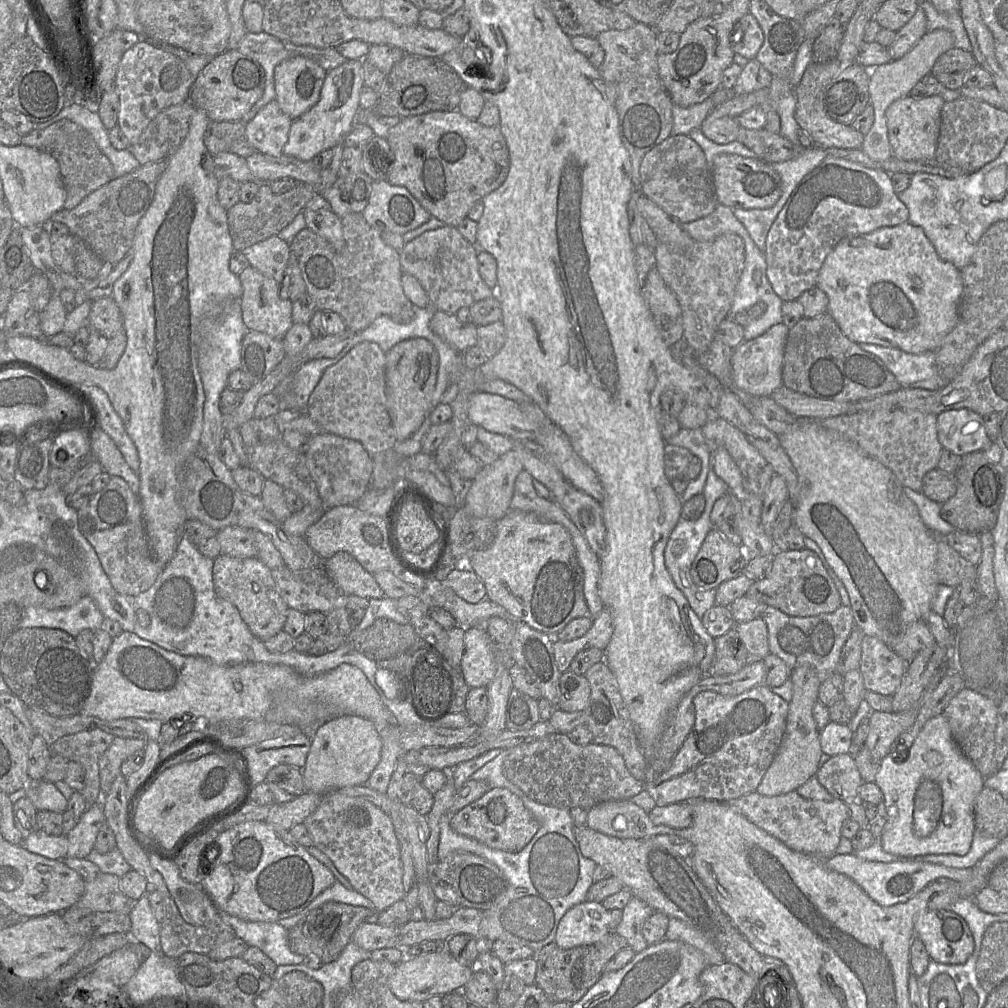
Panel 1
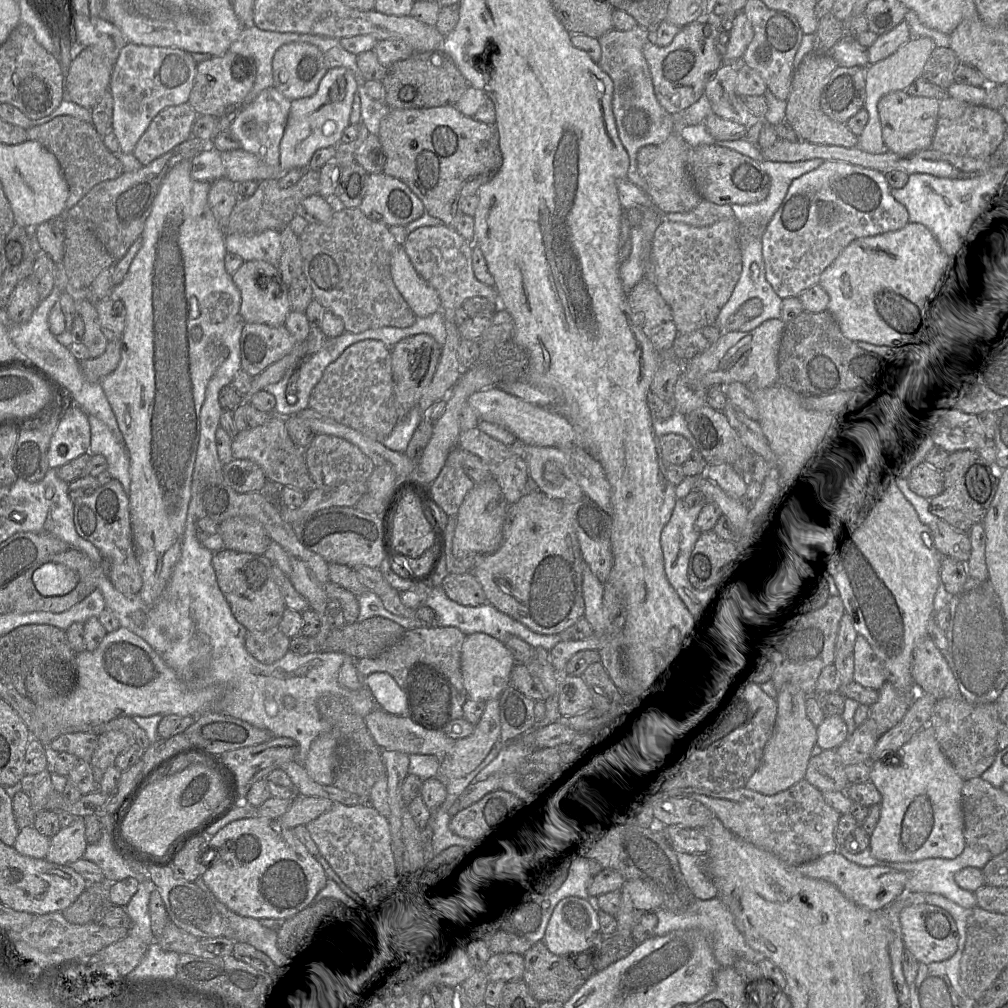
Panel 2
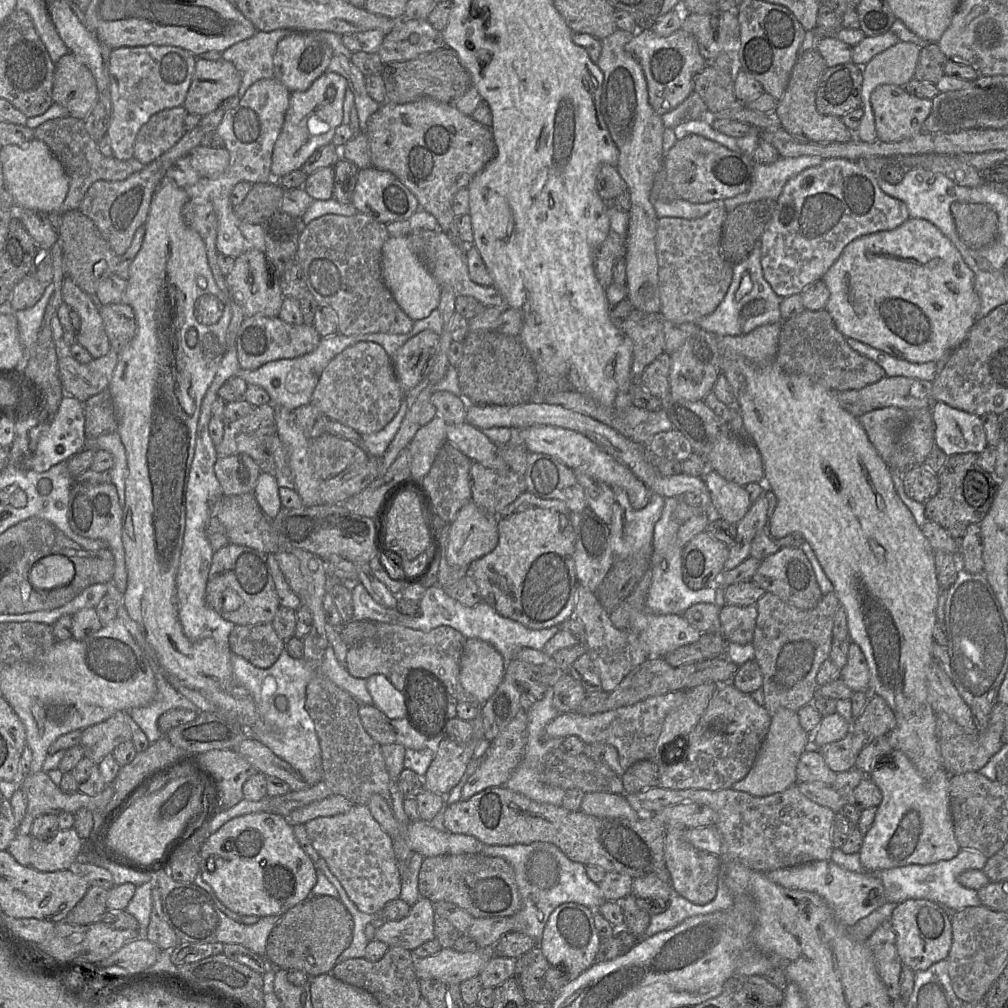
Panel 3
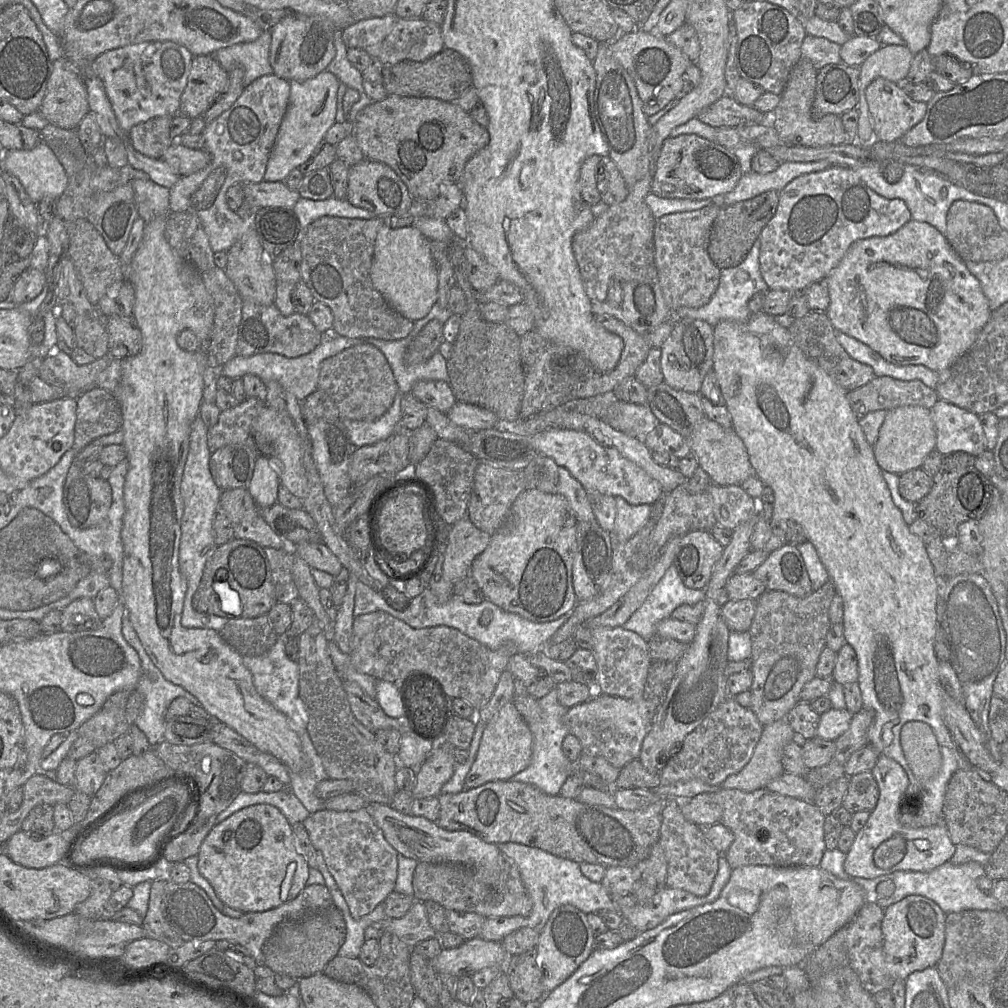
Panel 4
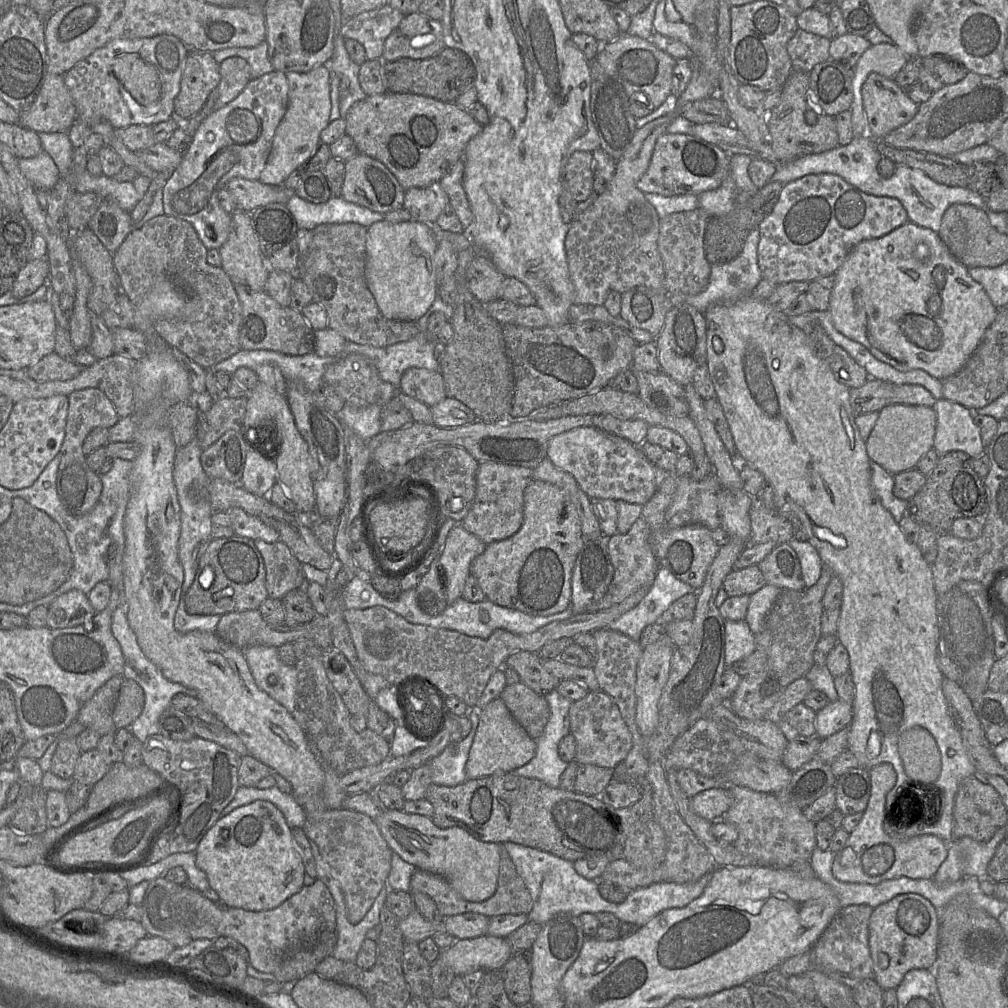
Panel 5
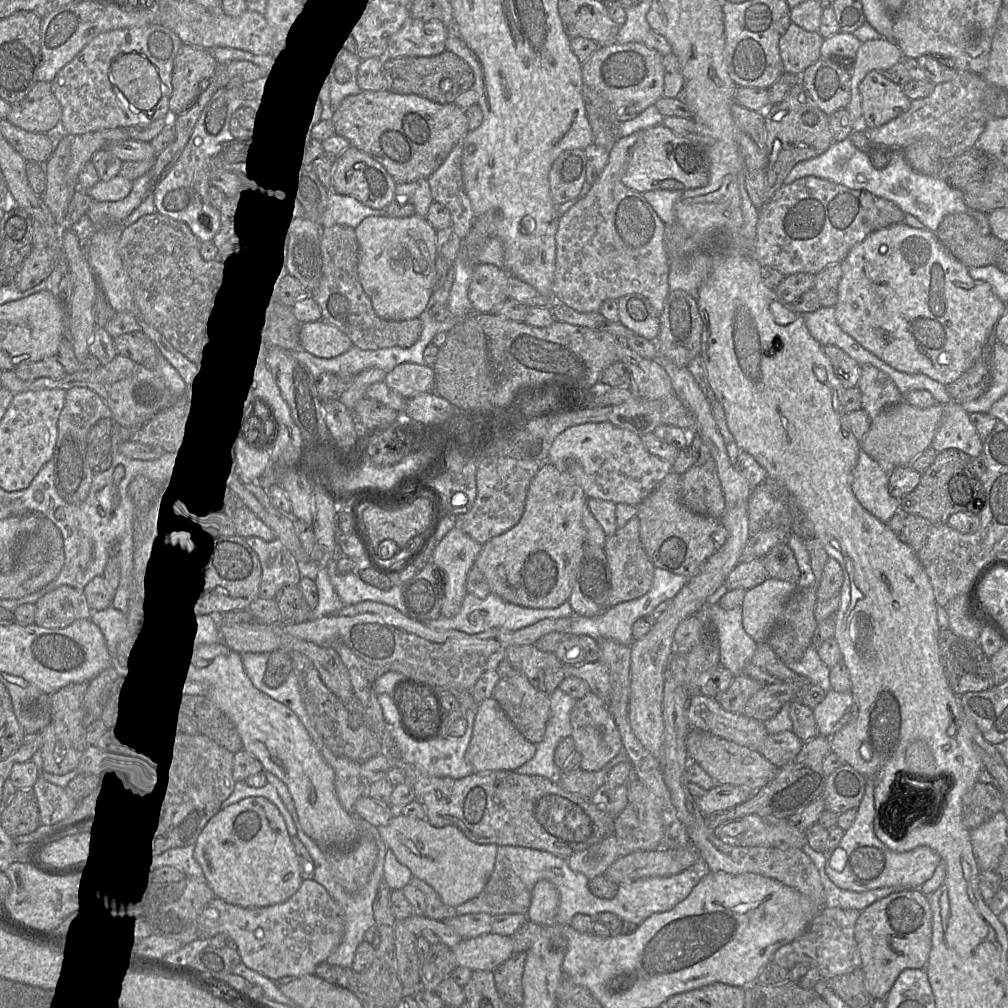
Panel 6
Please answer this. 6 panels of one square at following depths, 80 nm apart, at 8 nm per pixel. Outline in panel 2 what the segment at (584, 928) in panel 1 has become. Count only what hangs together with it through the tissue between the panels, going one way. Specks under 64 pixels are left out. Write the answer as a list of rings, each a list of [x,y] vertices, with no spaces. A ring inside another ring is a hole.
[[[568,897],[555,907],[545,931],[543,943],[556,955],[580,953],[596,947],[603,939],[599,923],[599,910],[593,899]]]

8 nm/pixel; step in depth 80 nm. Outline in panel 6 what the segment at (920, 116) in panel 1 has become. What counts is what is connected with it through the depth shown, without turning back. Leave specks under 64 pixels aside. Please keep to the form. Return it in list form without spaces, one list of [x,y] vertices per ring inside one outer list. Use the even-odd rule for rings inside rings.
[[[876,70],[869,71],[859,84],[865,129],[876,128],[906,112],[911,106],[902,87]]]

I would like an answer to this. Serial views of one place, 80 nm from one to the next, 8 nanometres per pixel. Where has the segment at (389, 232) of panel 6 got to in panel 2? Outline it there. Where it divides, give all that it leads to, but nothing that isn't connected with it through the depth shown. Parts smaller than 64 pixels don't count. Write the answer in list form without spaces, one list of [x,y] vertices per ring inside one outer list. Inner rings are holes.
[[[402,245],[394,251],[390,268],[395,286],[416,317],[442,310],[437,291],[417,273]]]

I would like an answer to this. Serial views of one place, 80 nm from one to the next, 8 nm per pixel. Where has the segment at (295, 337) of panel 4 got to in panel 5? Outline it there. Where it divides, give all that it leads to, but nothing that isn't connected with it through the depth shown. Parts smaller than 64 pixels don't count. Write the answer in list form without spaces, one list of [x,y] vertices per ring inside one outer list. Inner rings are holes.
[[[234,284],[234,288],[242,307],[240,349],[272,350],[291,356],[314,351],[314,330],[301,312],[281,306],[267,291],[254,291],[243,284]]]

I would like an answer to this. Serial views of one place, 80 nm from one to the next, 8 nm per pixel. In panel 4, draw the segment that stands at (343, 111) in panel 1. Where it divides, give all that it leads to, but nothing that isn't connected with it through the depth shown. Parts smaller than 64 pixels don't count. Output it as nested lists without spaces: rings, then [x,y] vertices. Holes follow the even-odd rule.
[[[328,70],[306,81],[288,80],[290,96],[286,113],[270,152],[264,175],[266,182],[283,182],[290,172],[305,163],[324,141],[328,129],[336,123],[338,78]]]

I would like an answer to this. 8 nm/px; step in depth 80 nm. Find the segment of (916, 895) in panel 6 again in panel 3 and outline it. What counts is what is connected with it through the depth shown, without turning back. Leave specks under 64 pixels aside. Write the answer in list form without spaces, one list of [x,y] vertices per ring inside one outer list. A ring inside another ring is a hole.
[[[908,899],[897,904],[889,925],[896,934],[896,948],[903,966],[914,972],[928,969],[945,960],[952,945],[951,916],[936,902],[927,899]]]

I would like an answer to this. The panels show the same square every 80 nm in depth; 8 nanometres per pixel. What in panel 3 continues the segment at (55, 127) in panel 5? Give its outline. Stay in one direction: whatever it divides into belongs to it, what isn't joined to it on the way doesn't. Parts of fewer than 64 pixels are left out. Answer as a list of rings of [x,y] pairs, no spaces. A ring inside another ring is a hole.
[[[70,53],[55,63],[52,98],[54,103],[68,110],[69,116],[81,120],[98,102],[92,73]]]

